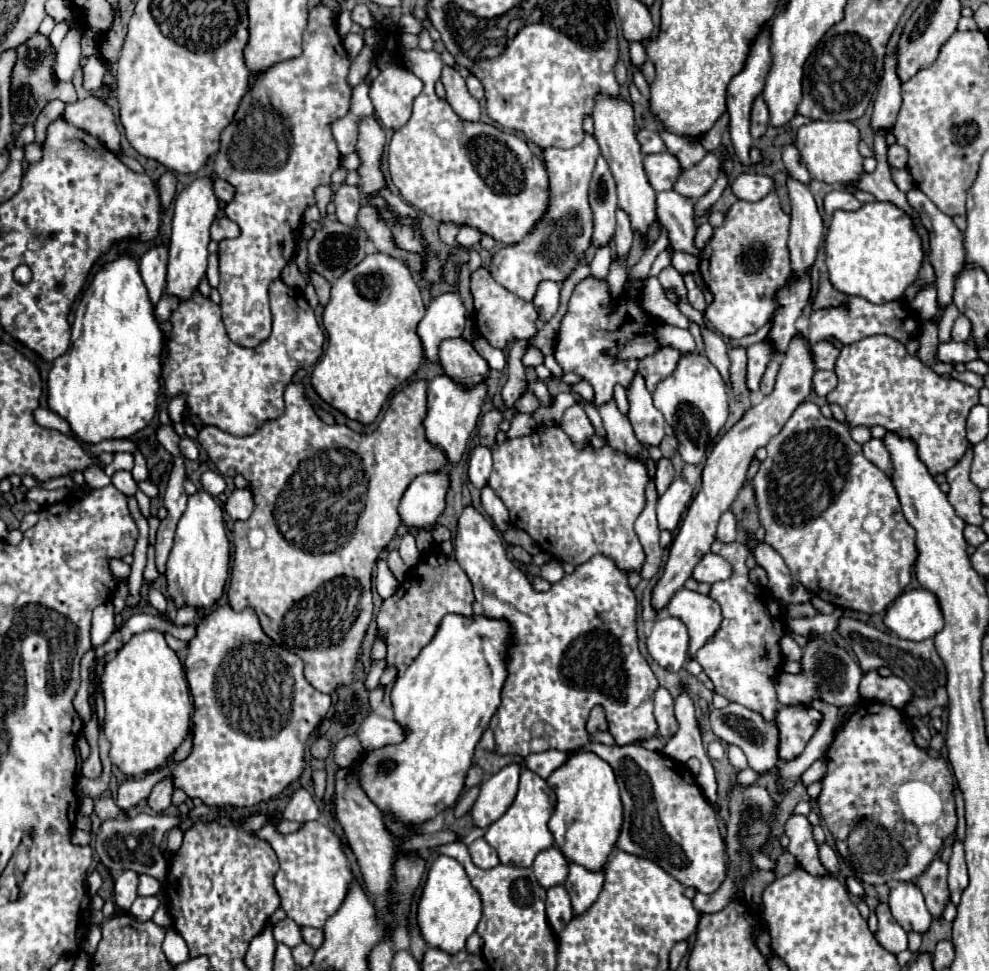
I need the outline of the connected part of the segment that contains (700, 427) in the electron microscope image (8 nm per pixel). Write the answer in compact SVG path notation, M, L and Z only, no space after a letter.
M684 354L672 376L660 380L654 388L654 404L664 414L664 420L674 428L678 438L678 452L686 464L702 464L708 446L718 436L728 418L728 392L720 372L702 354Z

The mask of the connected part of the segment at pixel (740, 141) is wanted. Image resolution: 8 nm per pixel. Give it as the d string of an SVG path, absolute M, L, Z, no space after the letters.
M762 30L752 46L752 52L746 60L746 66L740 74L736 74L730 80L728 86L728 114L730 114L730 136L732 136L732 144L734 144L734 152L738 156L738 160L744 166L750 166L750 148L752 148L752 136L750 136L750 110L752 110L752 102L756 96L762 94L764 90L764 80L766 74L770 70L770 36L766 34L766 30Z

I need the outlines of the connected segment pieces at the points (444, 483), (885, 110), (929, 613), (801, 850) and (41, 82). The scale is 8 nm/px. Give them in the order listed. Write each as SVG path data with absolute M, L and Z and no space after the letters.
M426 472L414 478L398 506L402 524L410 532L432 528L446 508L448 488L450 480L442 472Z
M896 48L886 54L884 58L884 76L880 82L880 90L874 102L874 114L872 114L872 126L874 130L892 130L900 104L902 104L902 96L900 96L900 76L896 72Z
M918 588L898 596L886 610L884 624L904 640L926 640L934 638L942 626L942 612L932 592Z
M792 814L790 820L786 822L786 836L790 838L788 852L796 856L798 864L810 874L826 876L826 870L818 858L818 846L814 842L812 826L810 826L808 818Z
M34 34L32 38L28 38L24 44L20 44L16 48L16 54L18 54L18 58L16 58L16 64L12 70L12 82L10 82L10 112L18 126L34 124L40 110L52 100L62 100L64 104L76 102L74 86L70 82L56 80L56 74L54 74L56 52L54 52L48 36Z

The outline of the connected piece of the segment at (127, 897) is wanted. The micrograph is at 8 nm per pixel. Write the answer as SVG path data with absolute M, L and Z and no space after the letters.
M132 870L122 872L120 878L116 878L116 904L128 910L138 896L136 890L138 890L138 874Z

